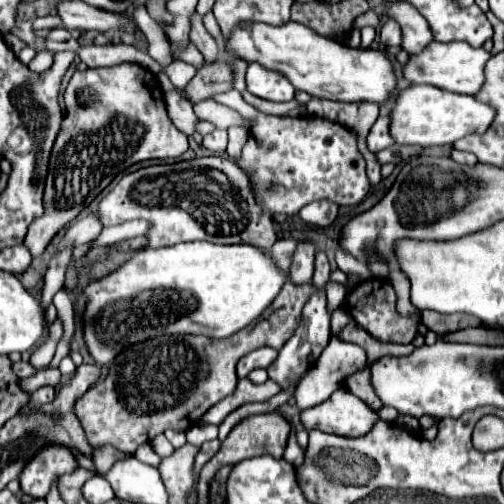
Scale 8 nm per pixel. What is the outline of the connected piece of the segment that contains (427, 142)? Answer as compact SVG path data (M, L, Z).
M410 85L408 89L402 89L396 97L390 133L396 139L396 143L402 145L420 145L420 147L452 145L454 141L466 135L472 133L482 135L494 121L494 115L496 109L478 101L472 95L460 95L446 89L436 89L432 85Z

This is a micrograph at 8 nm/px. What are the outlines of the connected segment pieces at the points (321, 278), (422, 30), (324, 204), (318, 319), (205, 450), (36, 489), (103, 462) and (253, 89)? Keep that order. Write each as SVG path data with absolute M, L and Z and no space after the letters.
M316 251L316 271L314 271L314 279L312 283L318 285L326 285L330 279L330 267L328 267L328 257L322 251Z
M396 1L388 5L388 17L394 17L402 27L402 49L410 55L418 55L434 41L434 35L426 23L426 19L406 1Z
M318 201L318 203L306 205L306 207L298 213L298 217L300 217L304 223L308 223L308 225L326 227L326 225L330 225L330 223L334 221L336 213L338 213L338 207L336 207L336 205L330 205L328 201Z
M320 287L318 293L314 293L302 311L302 321L296 327L294 335L284 343L284 347L278 351L278 357L268 365L268 377L278 381L278 385L282 389L290 387L304 371L308 371L316 359L320 357L322 349L328 345L330 341L330 315L326 313L326 289Z
M218 439L204 441L204 443L202 443L202 447L200 447L200 451L198 451L198 457L196 457L196 471L200 471L200 467L202 467L208 459L214 457L214 453L218 451L218 447L220 447L220 441L218 441Z
M46 449L46 453L38 453L30 465L22 471L20 485L22 491L34 499L42 499L50 493L52 483L66 473L74 473L78 469L76 457L66 449Z
M102 447L102 449L94 449L94 457L92 461L96 463L100 475L106 475L106 471L112 469L112 465L118 461L118 459L126 459L126 457L132 457L128 453L122 453L118 449L110 449L110 447Z
M252 63L246 73L246 87L250 93L254 93L260 99L268 101L292 101L294 99L294 85L278 71L262 69L260 63Z

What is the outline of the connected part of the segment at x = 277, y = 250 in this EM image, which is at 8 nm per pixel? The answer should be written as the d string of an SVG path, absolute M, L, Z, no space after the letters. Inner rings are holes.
M278 239L270 253L272 253L274 261L278 261L278 265L282 265L282 269L288 269L288 261L292 259L296 247L298 247L296 239Z

